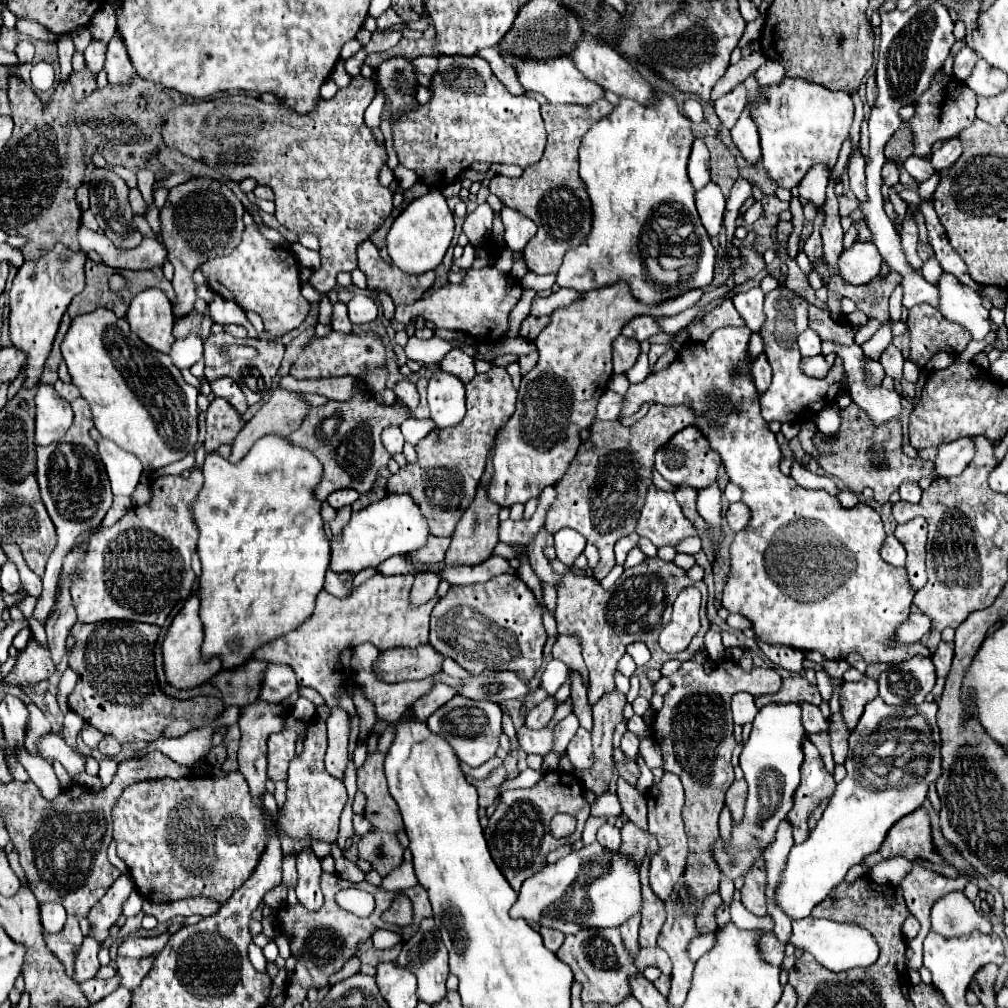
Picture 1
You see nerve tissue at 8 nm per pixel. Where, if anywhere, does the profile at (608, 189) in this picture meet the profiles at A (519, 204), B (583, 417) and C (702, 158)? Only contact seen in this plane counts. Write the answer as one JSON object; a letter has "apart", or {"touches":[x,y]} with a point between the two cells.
{"A":{"touches":[586,189]},"B":{"touches":[640,300]},"C":{"touches":[687,165]}}

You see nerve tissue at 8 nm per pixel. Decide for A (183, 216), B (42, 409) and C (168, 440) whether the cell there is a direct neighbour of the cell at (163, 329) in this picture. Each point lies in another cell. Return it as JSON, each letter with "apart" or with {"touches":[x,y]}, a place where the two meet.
{"A":{"touches":[172,309]},"B":"apart","C":{"touches":[141,338]}}

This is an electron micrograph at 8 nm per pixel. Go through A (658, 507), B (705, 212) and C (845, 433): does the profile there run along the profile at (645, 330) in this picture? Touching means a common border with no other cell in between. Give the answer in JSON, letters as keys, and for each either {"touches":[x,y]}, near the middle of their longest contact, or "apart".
{"A":"apart","B":"apart","C":"apart"}

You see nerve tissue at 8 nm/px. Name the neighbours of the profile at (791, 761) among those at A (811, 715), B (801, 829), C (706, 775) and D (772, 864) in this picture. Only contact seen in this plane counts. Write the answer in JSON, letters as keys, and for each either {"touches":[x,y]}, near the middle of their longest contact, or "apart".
{"A":{"touches":[801,719]},"B":{"touches":[800,778]},"C":{"touches":[714,858]},"D":{"touches":[773,835]}}

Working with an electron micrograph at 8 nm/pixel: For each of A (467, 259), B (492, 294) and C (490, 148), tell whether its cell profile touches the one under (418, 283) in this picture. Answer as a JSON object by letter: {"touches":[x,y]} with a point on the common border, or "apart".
{"A":"apart","B":{"touches":[410,302]},"C":"apart"}

